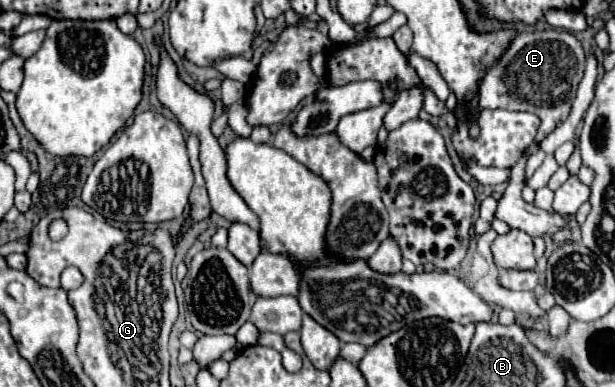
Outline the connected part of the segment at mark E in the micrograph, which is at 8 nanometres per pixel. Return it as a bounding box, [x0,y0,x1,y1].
[478,29,586,143]

